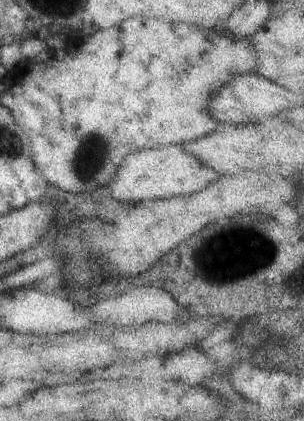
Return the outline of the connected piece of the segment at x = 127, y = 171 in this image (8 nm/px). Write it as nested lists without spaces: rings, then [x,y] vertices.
[[[165,145],[142,148],[127,158],[117,177],[111,181],[109,192],[117,200],[150,204],[160,199],[194,194],[198,190],[204,190],[204,186],[210,186],[218,178],[220,178],[220,174],[200,162],[196,156],[192,156],[186,150],[186,146]]]

